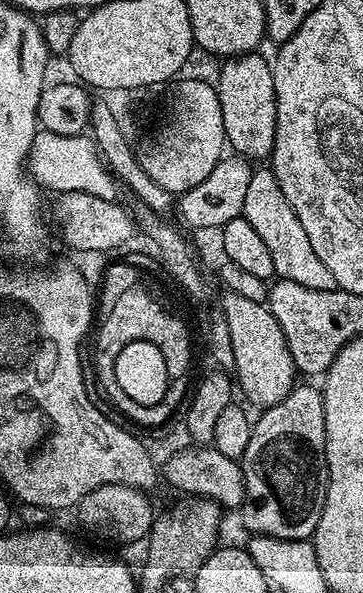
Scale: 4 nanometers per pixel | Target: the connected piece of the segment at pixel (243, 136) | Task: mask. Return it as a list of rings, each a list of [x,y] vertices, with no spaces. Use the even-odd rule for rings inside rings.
[[[249,53],[229,58],[225,63],[228,64],[214,79],[214,86],[222,109],[227,146],[249,161],[267,160],[276,136],[276,94],[271,62],[267,58],[264,60],[260,53]]]

